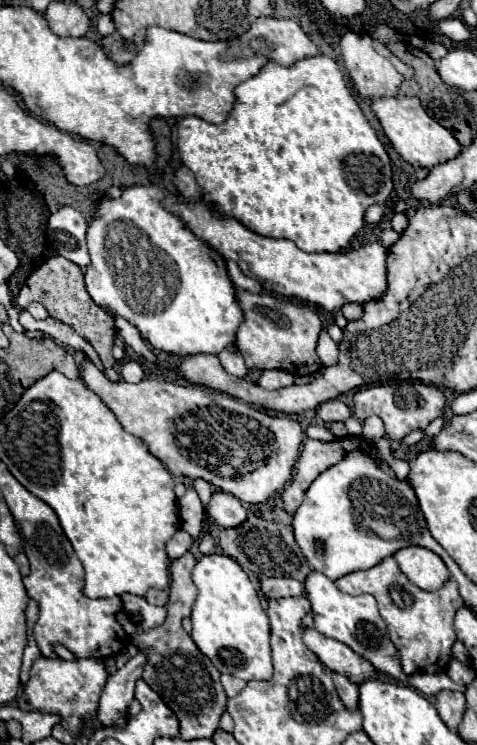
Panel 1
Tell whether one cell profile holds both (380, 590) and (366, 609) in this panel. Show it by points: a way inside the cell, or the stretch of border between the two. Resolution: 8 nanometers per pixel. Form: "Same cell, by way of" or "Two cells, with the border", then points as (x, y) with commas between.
Two cells, with the border (335, 582), (336, 587), (342, 593), (353, 596), (370, 594), (376, 599), (380, 615), (387, 623), (392, 643), (398, 648), (402, 669), (409, 676)

